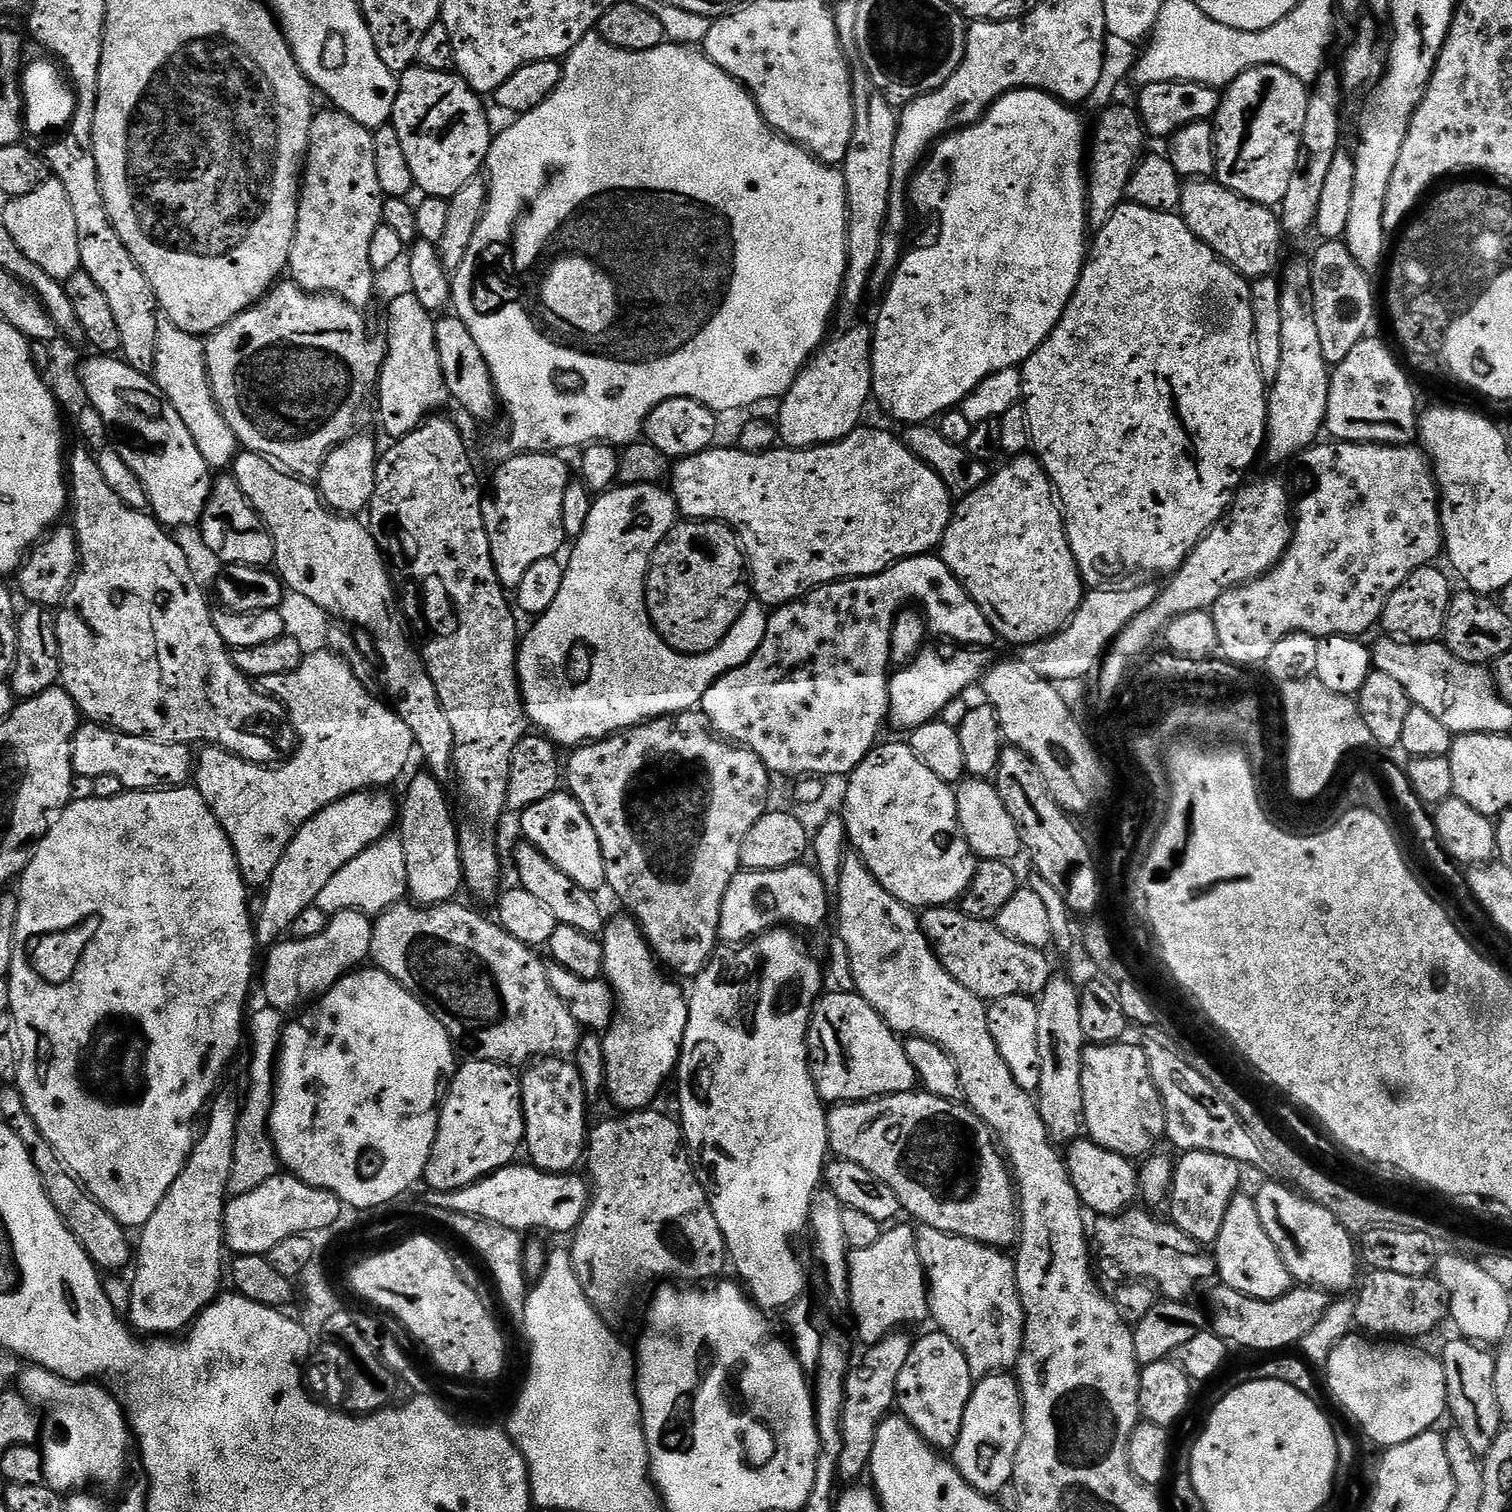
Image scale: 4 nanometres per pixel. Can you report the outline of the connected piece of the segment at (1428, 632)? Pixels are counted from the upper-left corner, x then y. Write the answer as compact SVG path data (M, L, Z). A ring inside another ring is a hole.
M1436 566L1419 568L1394 592L1384 607L1382 629L1384 628L1385 637L1403 640L1405 644L1431 644L1443 637L1444 628L1448 625L1448 607L1452 604L1454 595L1454 587L1452 588L1451 582L1448 581L1449 573L1445 572L1439 572Z

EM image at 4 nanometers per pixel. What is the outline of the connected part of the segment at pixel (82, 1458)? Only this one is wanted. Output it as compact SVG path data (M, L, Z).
M35 1366L25 1369L18 1376L19 1395L33 1406L45 1404L53 1422L60 1424L60 1433L53 1440L45 1439L42 1444L44 1477L48 1487L61 1494L92 1486L88 1484L114 1487L128 1468L130 1441L128 1418L119 1400L109 1389L96 1382L64 1380L53 1372Z

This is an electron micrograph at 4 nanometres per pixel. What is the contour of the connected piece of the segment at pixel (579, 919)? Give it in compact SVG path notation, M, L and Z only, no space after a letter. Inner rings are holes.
M520 842L516 848L516 876L519 887L525 888L550 914L554 914L557 924L565 924L574 930L584 932L586 935L596 938L604 931L606 916L600 913L600 904L597 897L584 888L579 888L558 866L554 866L542 853L527 842Z

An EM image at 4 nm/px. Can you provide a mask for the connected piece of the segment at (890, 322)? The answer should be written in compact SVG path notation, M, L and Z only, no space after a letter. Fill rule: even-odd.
M1017 88L1015 92L1007 92L1004 96L999 96L995 102L989 107L987 112L980 117L980 121L976 124L970 124L967 128L961 128L941 139L929 151L926 159L916 169L910 185L910 204L913 209L916 208L922 215L932 215L936 219L936 241L933 244L920 244L917 248L909 247L907 251L900 257L900 262L896 268L896 272L891 277L891 283L888 284L886 291L883 293L884 305L880 308L880 317L877 318L876 324L872 328L872 395L875 403L880 403L880 408L888 416L893 416L898 423L903 426L915 426L918 424L928 424L951 412L957 406L963 405L964 399L975 392L977 386L984 380L989 380L991 376L1006 370L1007 368L1020 368L1028 359L1030 354L1034 354L1045 342L1048 336L1058 326L1058 322L1062 318L1068 303L1070 302L1074 290L1080 281L1080 275L1084 270L1084 262L1088 259L1090 251L1090 229L1088 226L1088 182L1086 179L1086 128L1084 132L1085 117L1081 115L1075 107L1069 106L1064 101L1052 96L1049 92L1039 92L1037 88Z

